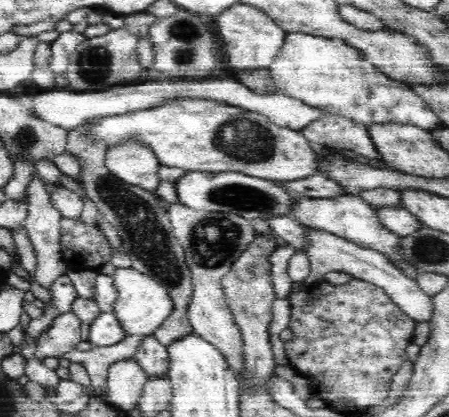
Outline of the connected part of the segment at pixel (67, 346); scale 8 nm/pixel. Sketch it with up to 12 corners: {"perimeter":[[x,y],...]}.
{"perimeter":[[72,310],[35,340],[35,357],[73,352],[85,325]]}

